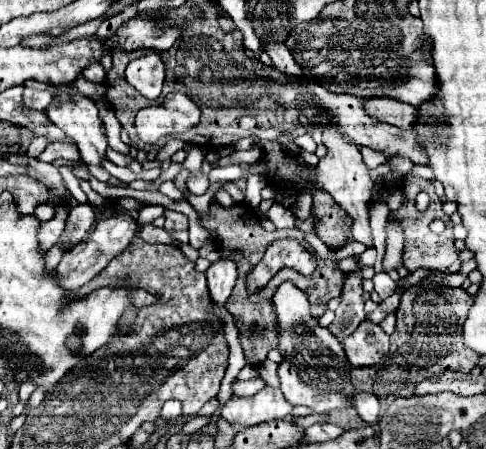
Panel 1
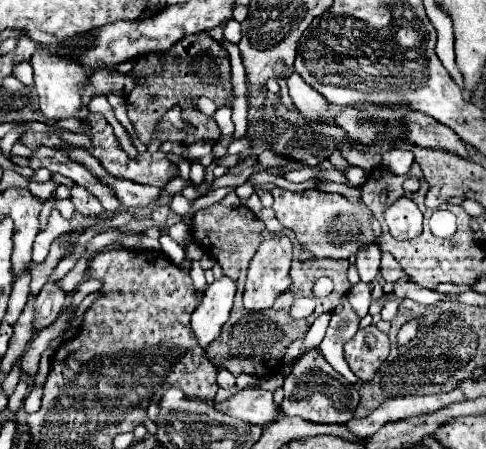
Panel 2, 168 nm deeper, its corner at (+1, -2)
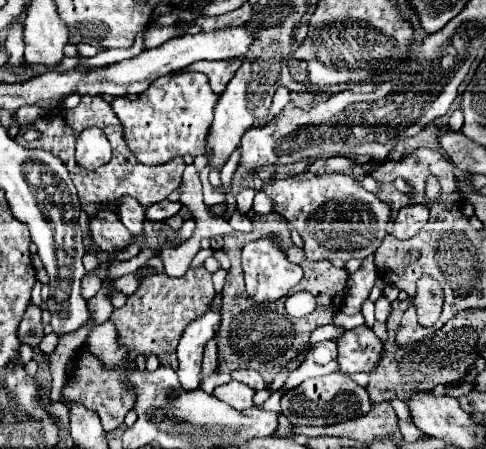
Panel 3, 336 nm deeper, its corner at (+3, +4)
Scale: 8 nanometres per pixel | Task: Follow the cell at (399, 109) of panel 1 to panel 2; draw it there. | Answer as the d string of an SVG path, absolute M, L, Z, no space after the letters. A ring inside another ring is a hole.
M411 111L411 119L405 119L403 123L407 129L409 141L413 141L415 145L429 147L429 149L443 149L459 157L469 157L469 149L457 137L457 133L441 125L437 119L419 111Z

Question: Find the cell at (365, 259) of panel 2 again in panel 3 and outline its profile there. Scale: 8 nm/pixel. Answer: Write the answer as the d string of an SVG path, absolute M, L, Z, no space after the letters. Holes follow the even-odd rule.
M373 255L363 259L363 265L359 271L355 271L353 275L349 275L347 281L347 297L343 301L341 311L345 315L355 315L361 311L361 303L369 297L369 291L377 279L377 267L373 263Z

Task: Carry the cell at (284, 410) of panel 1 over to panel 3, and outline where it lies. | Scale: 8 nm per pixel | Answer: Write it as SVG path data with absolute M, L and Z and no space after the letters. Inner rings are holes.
M231 381L227 385L221 385L213 391L213 395L221 401L225 401L227 405L231 405L233 409L249 409L249 407L255 407L253 403L253 397L255 397L255 391L251 387L247 387L245 383L239 383L239 381Z

